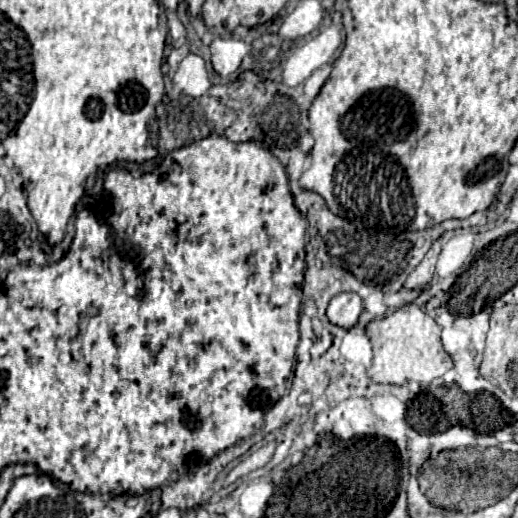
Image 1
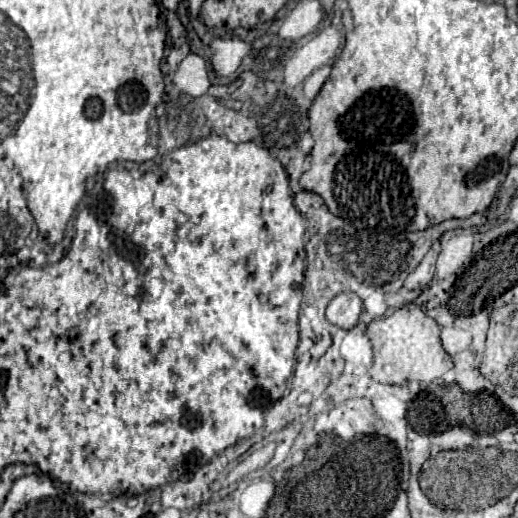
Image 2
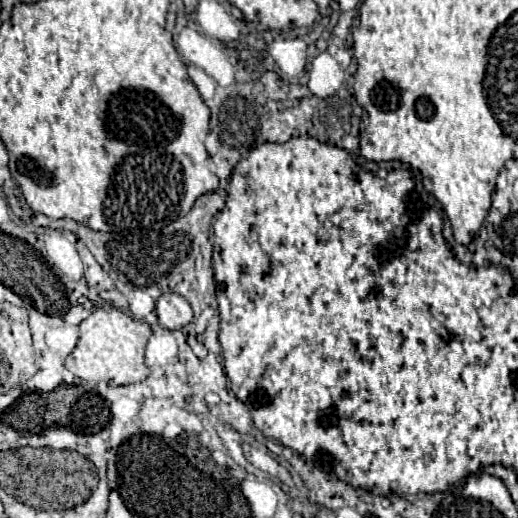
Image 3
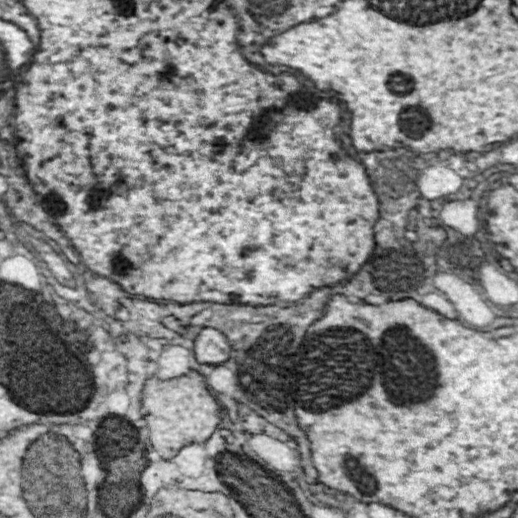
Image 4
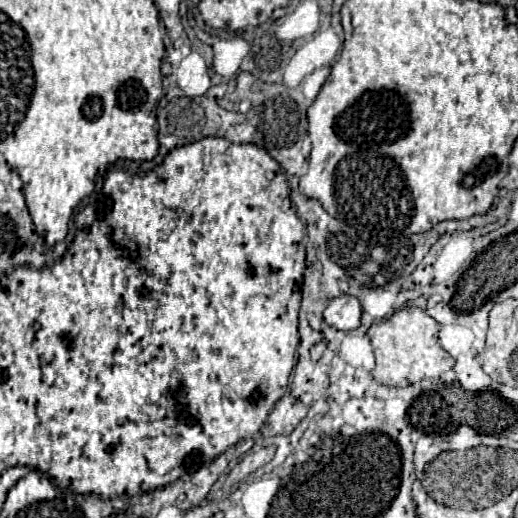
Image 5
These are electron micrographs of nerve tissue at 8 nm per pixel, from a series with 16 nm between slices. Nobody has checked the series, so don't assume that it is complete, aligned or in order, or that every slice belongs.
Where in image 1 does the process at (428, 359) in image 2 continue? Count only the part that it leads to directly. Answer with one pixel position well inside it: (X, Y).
(407, 346)

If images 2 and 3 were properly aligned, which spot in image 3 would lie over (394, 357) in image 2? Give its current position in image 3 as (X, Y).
(123, 357)

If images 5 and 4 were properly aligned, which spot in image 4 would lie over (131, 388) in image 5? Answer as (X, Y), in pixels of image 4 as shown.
(123, 139)

